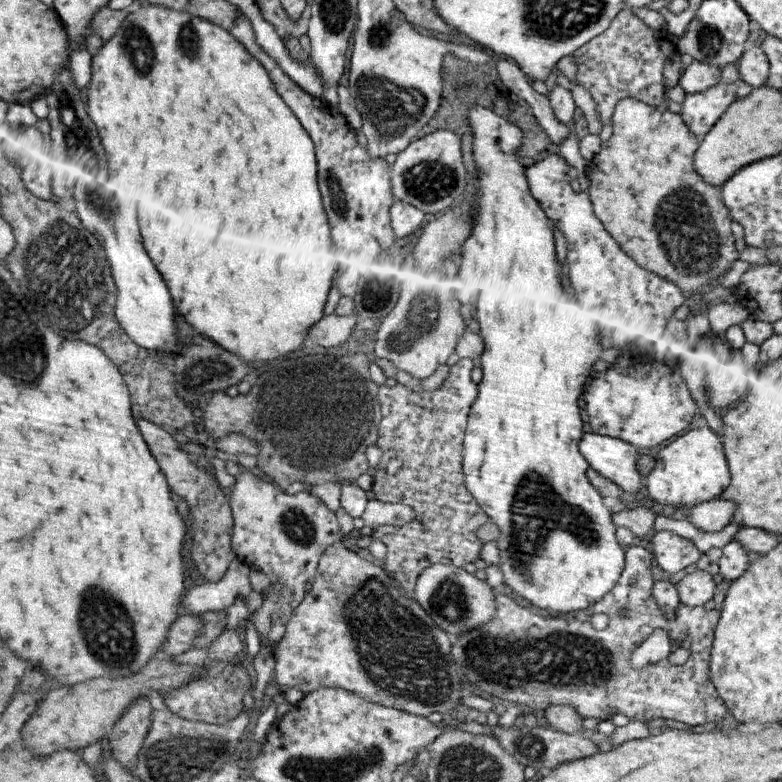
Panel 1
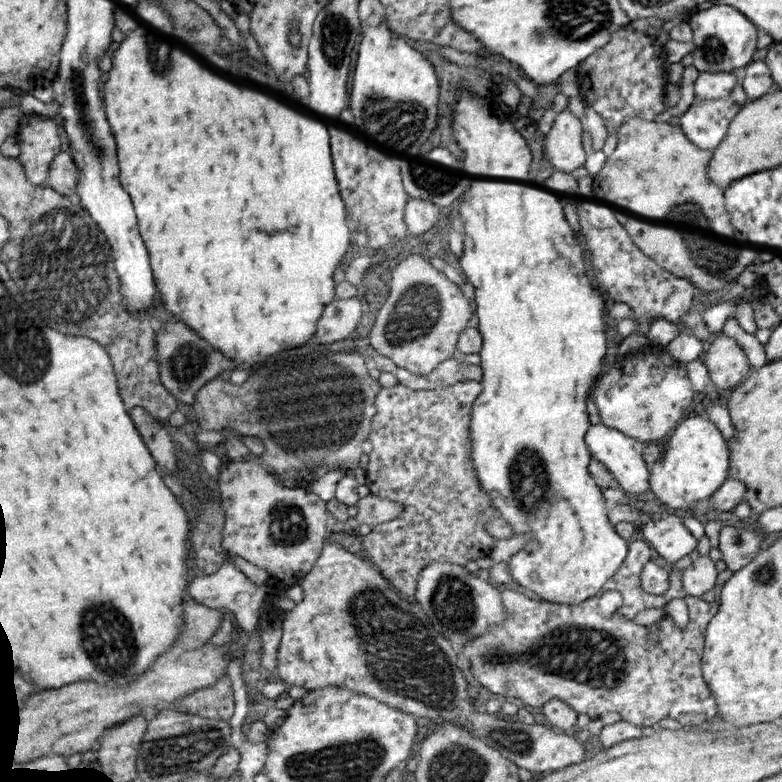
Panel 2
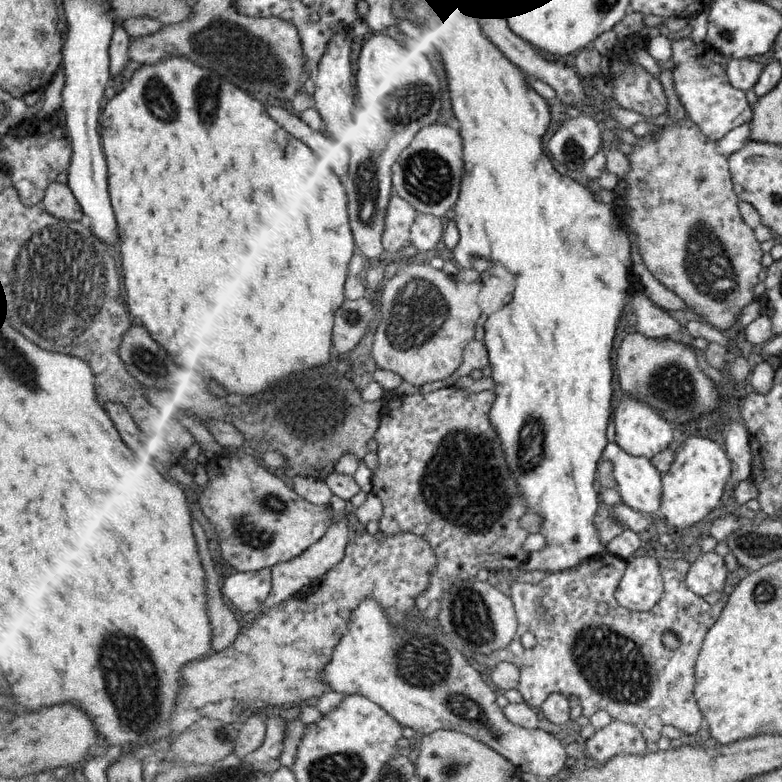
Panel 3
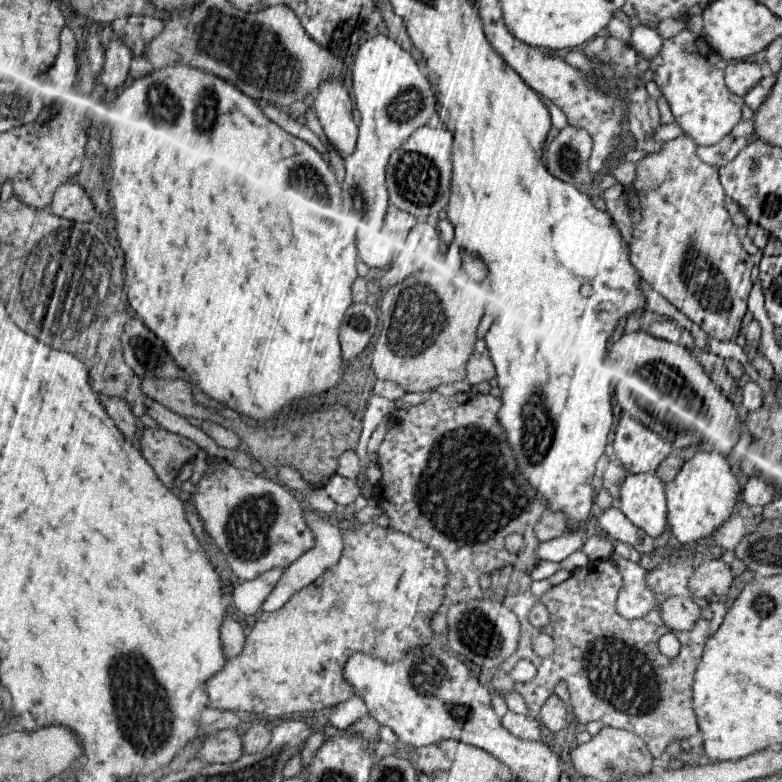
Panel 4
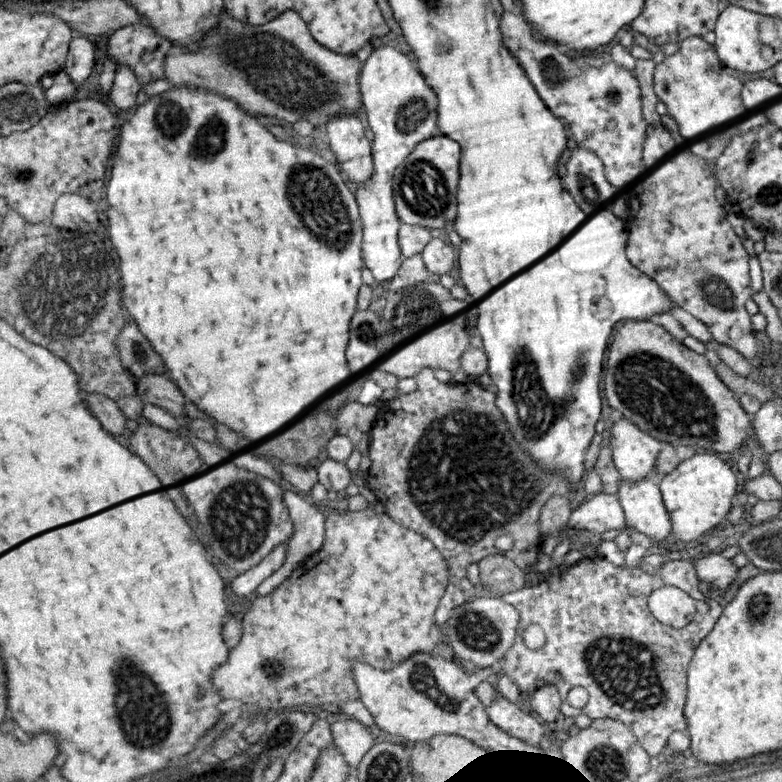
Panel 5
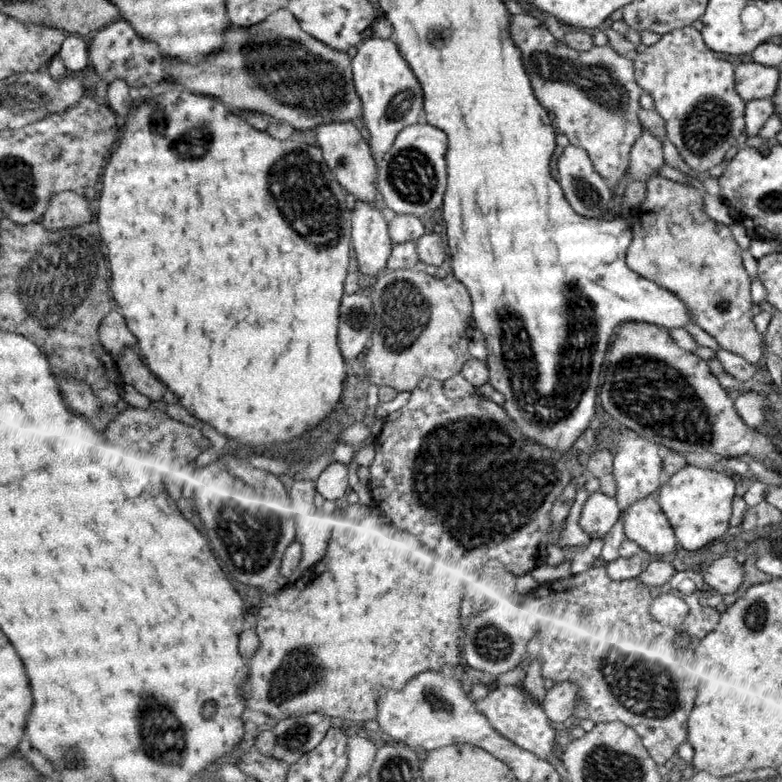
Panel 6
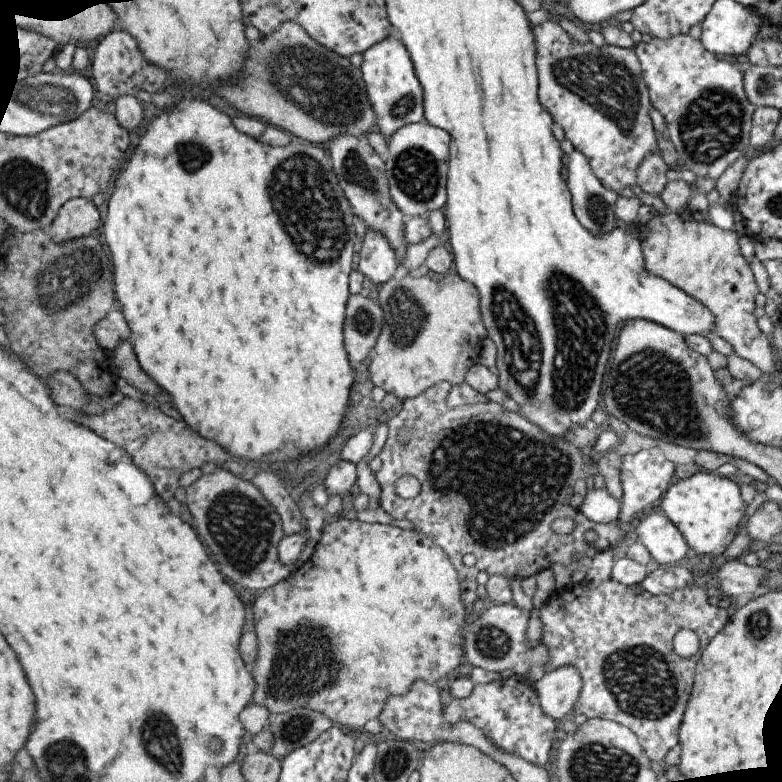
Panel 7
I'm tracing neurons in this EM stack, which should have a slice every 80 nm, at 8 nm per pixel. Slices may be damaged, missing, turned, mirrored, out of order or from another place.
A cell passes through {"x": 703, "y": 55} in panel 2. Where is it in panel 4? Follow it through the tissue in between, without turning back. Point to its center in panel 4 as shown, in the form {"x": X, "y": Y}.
{"x": 735, "y": 27}

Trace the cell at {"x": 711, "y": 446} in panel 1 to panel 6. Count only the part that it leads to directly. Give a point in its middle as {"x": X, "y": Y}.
{"x": 696, "y": 502}

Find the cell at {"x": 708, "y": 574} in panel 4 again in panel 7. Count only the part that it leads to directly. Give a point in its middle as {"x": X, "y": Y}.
{"x": 737, "y": 581}

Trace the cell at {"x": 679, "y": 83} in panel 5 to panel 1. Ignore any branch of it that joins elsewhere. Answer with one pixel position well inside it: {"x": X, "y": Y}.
{"x": 700, "y": 111}

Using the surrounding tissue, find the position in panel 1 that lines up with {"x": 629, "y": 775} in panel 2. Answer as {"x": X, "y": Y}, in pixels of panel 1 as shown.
{"x": 634, "y": 779}

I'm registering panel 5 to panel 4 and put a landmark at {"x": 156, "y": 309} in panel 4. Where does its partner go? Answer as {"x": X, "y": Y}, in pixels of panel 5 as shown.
{"x": 157, "y": 315}

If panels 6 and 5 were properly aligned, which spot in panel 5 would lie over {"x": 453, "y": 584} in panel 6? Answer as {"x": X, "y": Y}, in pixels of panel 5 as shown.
{"x": 443, "y": 577}

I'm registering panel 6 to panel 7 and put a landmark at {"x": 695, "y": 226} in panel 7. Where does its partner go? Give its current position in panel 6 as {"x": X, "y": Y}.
{"x": 689, "y": 224}

